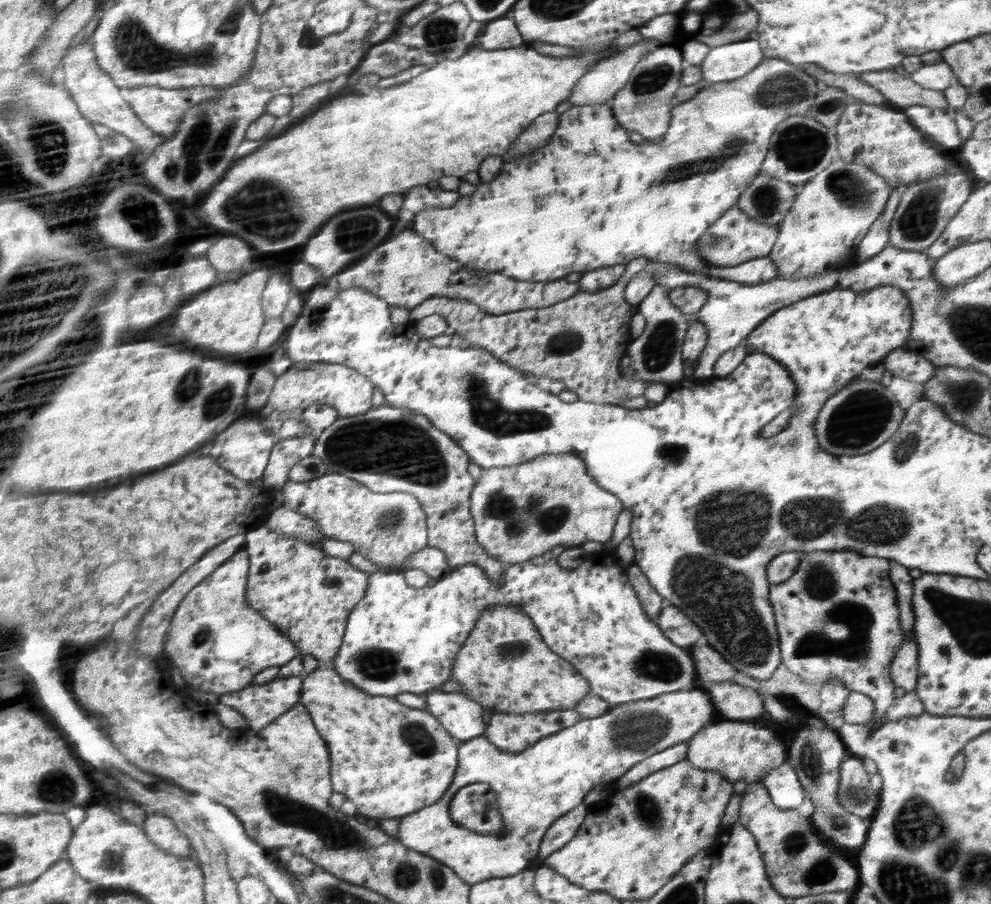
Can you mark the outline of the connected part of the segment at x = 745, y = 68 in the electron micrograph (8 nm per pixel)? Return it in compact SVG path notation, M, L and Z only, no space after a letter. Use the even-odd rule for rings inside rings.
M742 40L712 48L699 65L703 80L730 82L748 75L764 61L762 45L756 40Z

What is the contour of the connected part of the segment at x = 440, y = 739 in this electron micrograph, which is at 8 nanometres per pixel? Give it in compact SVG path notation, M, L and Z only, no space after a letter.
M330 668L314 669L310 674L306 674L302 682L299 703L303 704L304 708L307 708L307 711L311 713L311 719L316 720L316 728L320 728L320 732L324 732L324 740L328 740L328 744L332 744L332 788L336 788L336 792L344 794L348 800L352 800L356 804L358 818L378 818L381 820L411 815L413 812L431 807L432 804L438 802L454 782L459 766L459 742L443 727L440 720L426 709L410 708L398 702L395 697L368 694Z

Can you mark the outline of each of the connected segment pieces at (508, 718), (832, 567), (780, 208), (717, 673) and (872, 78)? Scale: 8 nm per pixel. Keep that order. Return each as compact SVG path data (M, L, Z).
M558 709L550 712L526 712L526 714L516 714L516 712L502 712L494 714L485 728L484 736L492 744L498 745L504 752L522 752L532 747L538 740L547 738L551 734L556 734L564 728L568 728L580 721L580 714L575 709Z
M853 551L808 552L803 554L799 570L782 584L771 584L770 590L784 666L806 683L822 685L838 680L849 689L872 698L874 715L866 722L870 728L926 712L914 693L896 698L897 686L891 679L891 662L903 646L899 596L891 580L892 565L892 561L887 558L863 556Z
M760 173L743 192L737 205L758 223L780 226L799 191L800 186Z
M710 645L706 647L693 646L690 650L698 665L700 681L723 683L733 680L733 676L738 670L729 661L724 660L714 647Z
M871 71L858 73L857 76L872 87L879 88L897 109L922 105L951 112L945 91L924 88L916 84L909 75L900 76L895 71Z

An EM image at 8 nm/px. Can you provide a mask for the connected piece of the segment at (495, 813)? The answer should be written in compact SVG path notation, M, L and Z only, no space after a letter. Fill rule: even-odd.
M474 782L460 788L449 804L450 818L478 834L504 834L504 823L496 793L485 782Z

